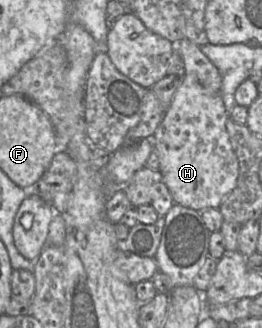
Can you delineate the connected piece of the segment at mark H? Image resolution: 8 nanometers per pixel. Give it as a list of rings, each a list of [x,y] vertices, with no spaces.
[[[185,75],[151,139],[174,204],[196,211],[219,208],[235,188],[239,162],[226,128],[229,117],[220,93],[206,93],[194,76]]]

